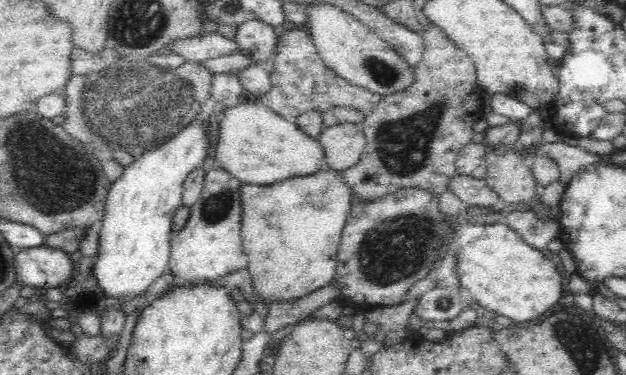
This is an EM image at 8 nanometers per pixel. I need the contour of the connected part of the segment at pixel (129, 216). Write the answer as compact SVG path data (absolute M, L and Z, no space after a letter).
M198 116L178 136L135 158L112 183L104 205L95 255L98 260L94 262L99 293L110 301L140 297L166 273L171 256L171 224L175 210L182 205L184 179L192 169L202 165L208 150L203 121Z

